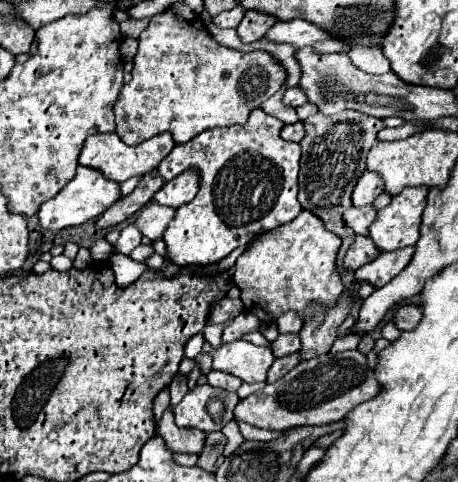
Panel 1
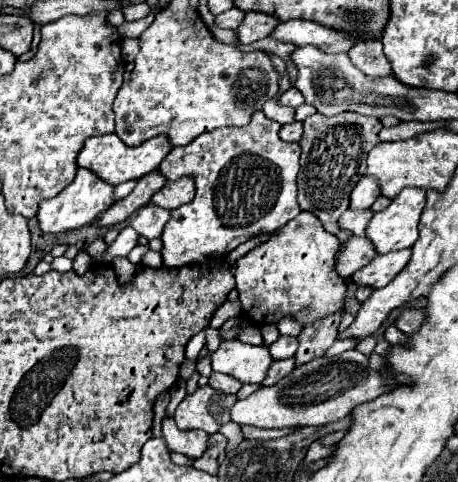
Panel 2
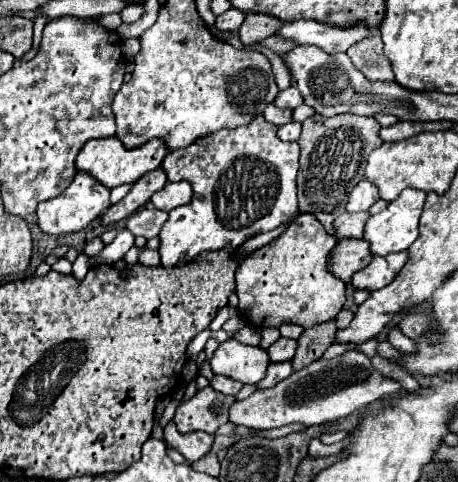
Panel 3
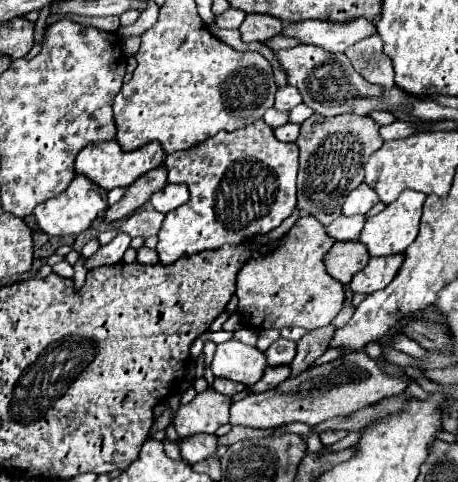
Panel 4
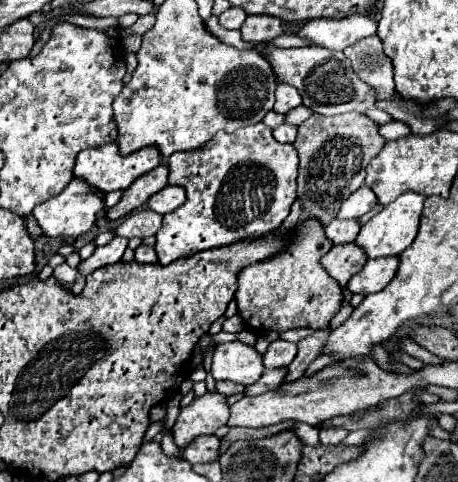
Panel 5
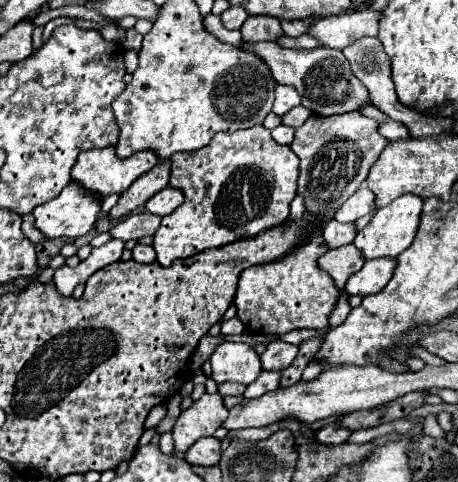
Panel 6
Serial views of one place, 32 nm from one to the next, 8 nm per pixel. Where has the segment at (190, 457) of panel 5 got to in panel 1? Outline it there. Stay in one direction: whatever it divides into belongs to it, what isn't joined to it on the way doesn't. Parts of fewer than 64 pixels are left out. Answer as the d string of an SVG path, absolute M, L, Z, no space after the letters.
M170 408L164 410L160 424L158 424L158 434L164 438L166 446L172 452L188 452L188 454L200 454L204 446L204 432L196 428L180 428L174 422L174 412Z

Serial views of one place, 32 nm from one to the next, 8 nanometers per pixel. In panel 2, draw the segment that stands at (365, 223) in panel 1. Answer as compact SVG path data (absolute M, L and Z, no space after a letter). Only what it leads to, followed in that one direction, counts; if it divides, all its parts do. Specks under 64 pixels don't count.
M348 208L340 216L340 228L350 230L354 236L364 236L366 234L366 226L372 220L372 216L374 216L374 212L370 208L366 208L366 210L350 210Z

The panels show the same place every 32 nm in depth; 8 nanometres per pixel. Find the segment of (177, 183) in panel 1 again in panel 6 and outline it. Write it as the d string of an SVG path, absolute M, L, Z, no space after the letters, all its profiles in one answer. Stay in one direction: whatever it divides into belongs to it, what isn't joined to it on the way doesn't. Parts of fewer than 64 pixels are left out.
M166 186L164 190L160 190L158 194L154 194L148 202L146 202L146 210L158 216L166 216L170 212L174 212L180 204L184 202L184 192L172 186Z

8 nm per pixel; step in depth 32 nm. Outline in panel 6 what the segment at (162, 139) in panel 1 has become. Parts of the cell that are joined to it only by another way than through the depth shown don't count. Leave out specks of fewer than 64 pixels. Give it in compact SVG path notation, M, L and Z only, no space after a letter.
M106 146L106 148L94 148L94 150L80 152L80 156L72 168L72 178L74 178L74 182L80 182L84 188L88 188L100 196L108 196L112 192L122 194L136 178L140 178L142 174L152 170L156 164L158 164L158 156L152 150L142 150L128 158L118 158L116 148Z

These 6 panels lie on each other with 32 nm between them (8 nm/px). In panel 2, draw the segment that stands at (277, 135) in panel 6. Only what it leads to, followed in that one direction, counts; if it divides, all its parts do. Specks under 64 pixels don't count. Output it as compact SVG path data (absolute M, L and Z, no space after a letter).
M292 122L292 124L286 124L280 128L280 138L286 142L300 142L302 132L304 132L302 122Z

